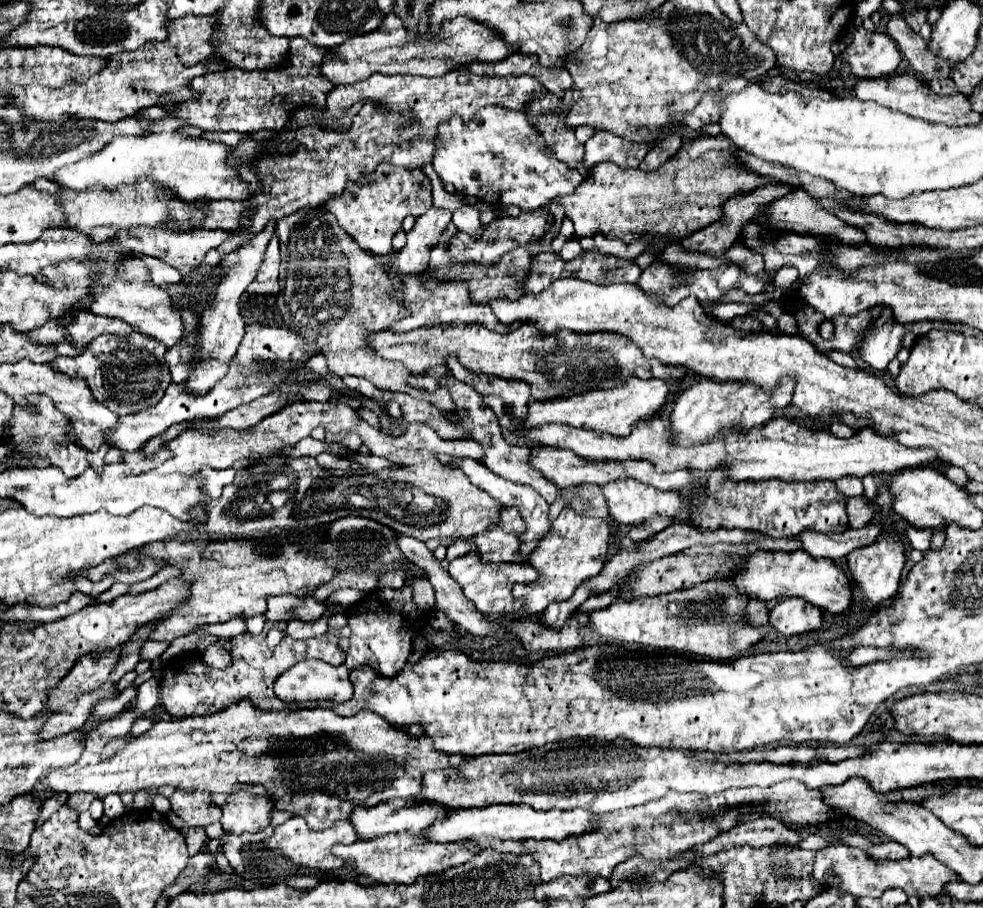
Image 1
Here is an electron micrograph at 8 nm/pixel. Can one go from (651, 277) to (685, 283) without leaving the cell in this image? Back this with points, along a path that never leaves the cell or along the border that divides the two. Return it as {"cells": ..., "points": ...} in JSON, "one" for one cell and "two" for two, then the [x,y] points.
{"cells":"one","points":[[650,279]]}

